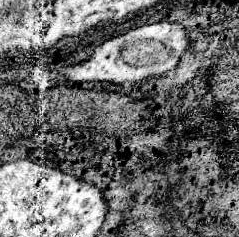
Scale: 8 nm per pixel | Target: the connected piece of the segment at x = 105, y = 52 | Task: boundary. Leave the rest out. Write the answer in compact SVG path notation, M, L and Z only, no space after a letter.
M153 23L131 29L123 35L111 37L95 51L79 61L63 65L63 75L71 79L71 83L115 83L115 87L127 85L127 81L141 81L145 77L159 77L165 71L177 67L179 57L191 47L189 35L179 23Z

